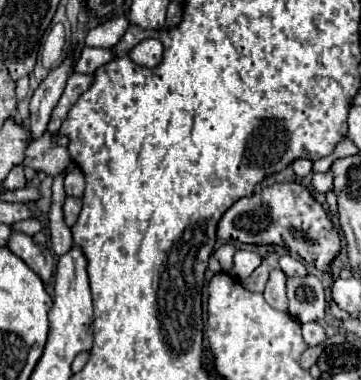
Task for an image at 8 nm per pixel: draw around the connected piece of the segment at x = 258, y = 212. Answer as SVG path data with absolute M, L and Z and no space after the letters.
M297 180L275 182L259 194L237 200L221 218L217 236L225 242L241 242L255 246L285 246L307 264L331 274L331 264L341 252L341 236L331 216L313 198L313 194Z

